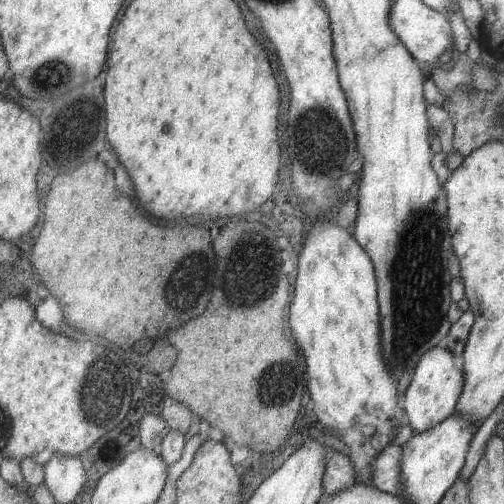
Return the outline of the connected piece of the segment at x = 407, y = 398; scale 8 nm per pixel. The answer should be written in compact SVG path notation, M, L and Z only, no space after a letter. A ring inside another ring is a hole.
M435 347L425 352L415 366L412 379L401 401L411 430L414 433L425 432L432 426L441 424L445 418L449 418L454 413L461 386L463 386L463 374L459 368L453 366L453 354L449 350Z

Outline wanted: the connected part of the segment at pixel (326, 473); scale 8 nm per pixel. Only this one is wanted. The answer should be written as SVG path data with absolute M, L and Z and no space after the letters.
M332 448L325 452L325 460L327 462L323 470L323 490L326 496L355 486L358 480L355 480L353 464L345 455Z

